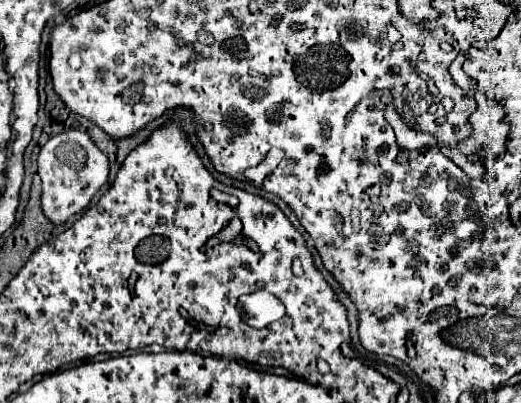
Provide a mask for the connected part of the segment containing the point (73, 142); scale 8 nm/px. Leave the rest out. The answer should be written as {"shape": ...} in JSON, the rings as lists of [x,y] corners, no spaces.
{"shape":[[[67,131],[49,139],[37,159],[39,177],[43,181],[41,209],[53,223],[65,223],[71,215],[83,211],[91,197],[101,189],[109,175],[107,157],[95,147],[91,137],[81,131]]]}

